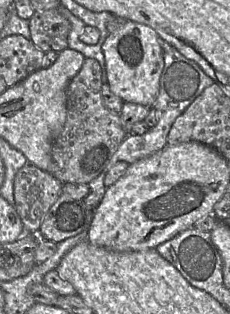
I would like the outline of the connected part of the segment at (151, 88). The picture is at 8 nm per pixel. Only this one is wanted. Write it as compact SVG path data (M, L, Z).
M127 20L120 29L108 34L102 51L111 91L124 102L153 107L164 68L164 53L157 32L147 25Z

